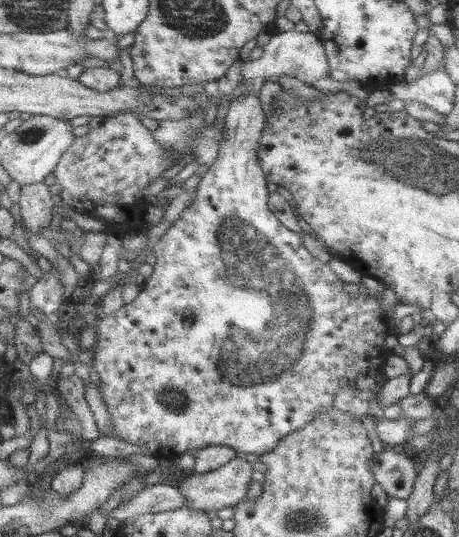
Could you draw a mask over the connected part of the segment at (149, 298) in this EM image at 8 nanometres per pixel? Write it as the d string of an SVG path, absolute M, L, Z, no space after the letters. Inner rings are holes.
M241 94L234 97L229 105L227 105L227 113L225 113L222 123L222 138L218 141L220 145L218 159L212 163L212 166L208 168L208 171L202 177L202 180L196 189L198 194L192 204L192 208L184 211L182 217L179 218L173 226L169 227L164 238L162 238L150 252L155 255L156 263L153 265L152 274L143 281L143 289L130 304L119 308L114 315L100 314L99 316L99 332L97 333L96 343L93 348L94 361L96 371L99 373L101 381L100 387L102 396L107 404L109 413L111 414L110 418L114 423L112 435L118 439L143 447L143 449L149 449L157 460L172 460L174 456L181 453L187 453L189 449L202 450L204 447L212 445L224 445L230 447L231 449L234 449L238 455L246 453L254 453L255 455L264 454L273 450L275 444L284 435L303 427L306 423L311 423L311 420L318 415L320 411L326 411L326 409L329 409L330 407L336 407L339 411L346 411L347 413L350 413L352 417L356 417L356 419L360 420L362 415L369 413L369 400L373 400L376 396L378 390L378 377L382 375L382 366L385 363L386 356L391 354L391 351L389 351L385 346L386 335L383 333L383 325L381 325L381 318L379 317L379 311L377 311L377 309L380 309L380 305L378 304L376 295L367 292L362 288L361 292L356 295L355 299L348 296L348 293L344 290L344 282L331 269L329 269L327 264L316 261L309 252L304 249L300 242L300 237L293 233L293 231L289 231L289 229L283 227L283 225L273 217L273 213L267 209L267 205L265 205L265 203L267 203L267 187L265 187L265 185L267 185L267 183L265 183L266 177L263 177L264 172L260 167L260 161L258 160L257 155L258 145L262 135L261 129L263 129L264 126L263 111L261 111L261 107L259 107L259 101L257 101L252 94Z

